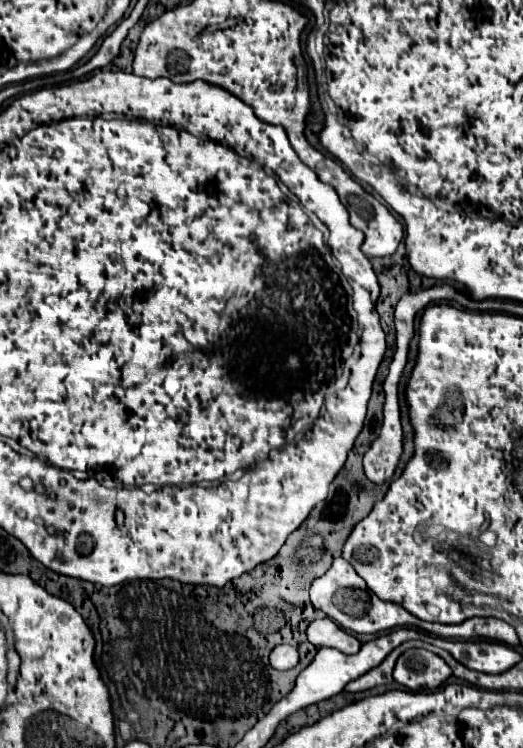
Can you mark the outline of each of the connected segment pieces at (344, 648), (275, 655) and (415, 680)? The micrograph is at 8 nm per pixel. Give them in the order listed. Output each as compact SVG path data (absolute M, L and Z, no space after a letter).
M323 618L323 620L313 620L307 630L307 640L317 646L317 648L323 648L323 646L331 646L331 648L337 648L341 650L343 654L357 654L359 648L361 648L361 642L351 636L349 632L341 630L333 620L329 618Z
M281 644L281 646L275 646L271 650L271 656L269 656L269 662L275 670L289 670L293 666L297 666L299 662L299 654L293 646L287 646L287 644Z
M411 648L403 652L393 672L395 682L399 682L401 686L413 692L415 690L435 690L449 676L451 676L451 668L447 668L445 660L423 648Z

